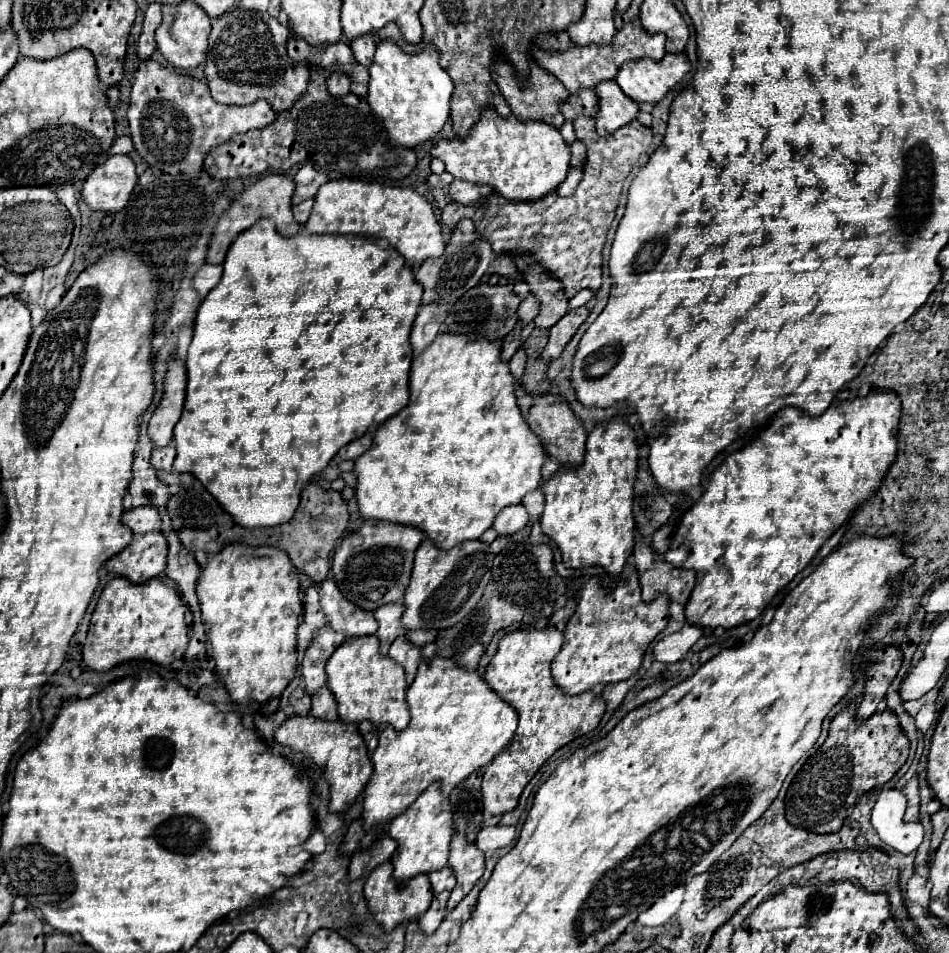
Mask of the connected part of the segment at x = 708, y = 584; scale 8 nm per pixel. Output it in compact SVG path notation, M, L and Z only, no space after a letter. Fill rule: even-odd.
M873 389L867 397L857 397L853 401L831 405L819 417L811 417L805 411L799 411L795 407L785 407L773 416L767 429L760 431L741 451L729 455L725 459L725 463L721 467L717 467L715 473L711 475L711 481L709 481L707 489L703 491L703 495L699 497L699 501L681 519L681 523L679 523L675 535L673 535L673 541L671 541L671 545L665 553L667 563L677 565L679 569L693 569L697 573L697 585L695 585L695 589L693 589L693 593L687 599L687 605L685 605L685 619L691 625L697 625L697 627L703 627L703 629L715 629L715 627L733 629L733 627L739 627L743 623L753 621L767 607L767 603L775 597L775 593L781 591L799 571L803 571L811 563L811 559L817 555L817 551L823 547L823 543L859 507L863 507L863 503L867 503L867 499L871 499L871 495L875 495L875 491L879 489L879 483L883 483L883 475L887 475L887 471L889 471L889 467L891 467L891 463L895 461L895 455L897 455L899 415L901 415L899 397L893 391L879 391L879 389Z

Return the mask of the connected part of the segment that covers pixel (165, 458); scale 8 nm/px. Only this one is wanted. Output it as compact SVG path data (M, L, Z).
M169 443L167 447L155 447L151 453L151 465L155 469L171 471L173 469L173 459L175 459L175 445Z

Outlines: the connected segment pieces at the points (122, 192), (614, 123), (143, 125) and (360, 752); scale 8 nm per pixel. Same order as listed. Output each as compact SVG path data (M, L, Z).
M113 155L83 183L81 197L95 211L121 211L137 183L135 163L127 155Z
M615 81L599 83L599 87L595 87L595 95L599 99L599 111L595 115L599 135L611 135L619 127L633 121L639 111L637 103L627 99Z
M157 61L139 63L131 89L131 107L127 111L131 139L137 153L151 167L157 167L169 175L183 173L189 179L199 177L203 155L213 147L227 141L235 133L267 127L275 121L275 117L273 107L265 99L257 99L253 105L245 107L221 105L211 97L205 83L191 75L179 75Z
M309 713L293 715L279 725L279 729L275 731L275 741L311 757L319 767L325 769L325 779L331 783L331 801L329 801L331 811L343 811L345 805L351 805L357 799L357 795L365 789L373 773L367 745L359 735L357 725L353 723L321 721Z

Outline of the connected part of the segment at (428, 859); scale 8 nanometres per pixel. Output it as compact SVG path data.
M431 783L427 791L423 791L407 809L405 813L397 815L389 823L387 831L397 841L397 851L391 857L391 863L395 865L395 879L407 881L419 873L431 873L435 869L443 869L447 865L449 857L449 841L453 837L453 815L451 815L451 803L441 793L439 783Z

